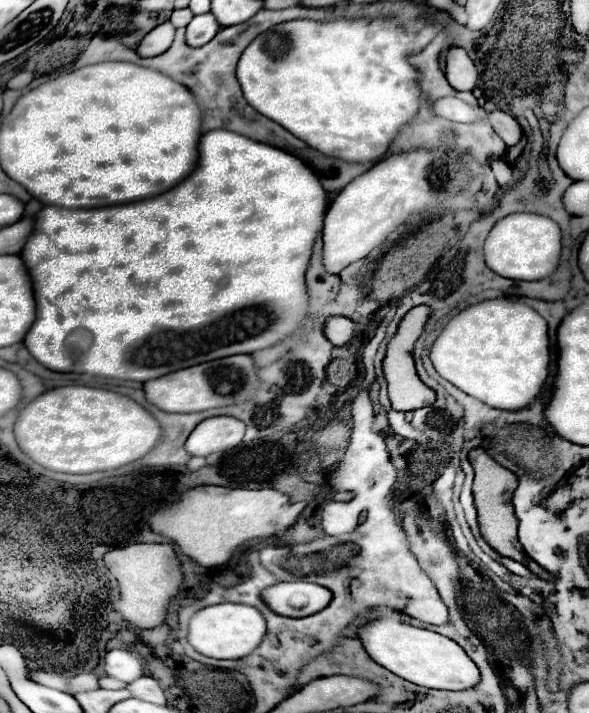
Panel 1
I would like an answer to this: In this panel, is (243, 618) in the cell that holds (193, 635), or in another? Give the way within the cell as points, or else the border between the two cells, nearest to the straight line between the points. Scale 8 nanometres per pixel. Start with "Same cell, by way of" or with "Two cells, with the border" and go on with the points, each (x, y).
Same cell, by way of (233, 622)

